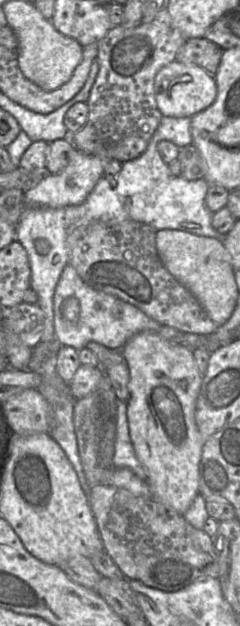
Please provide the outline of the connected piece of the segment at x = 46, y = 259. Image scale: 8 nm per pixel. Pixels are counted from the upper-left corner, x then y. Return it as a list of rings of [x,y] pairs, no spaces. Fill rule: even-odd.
[[[162,116],[146,150],[139,157],[122,163],[115,182],[101,177],[83,203],[60,208],[24,206],[16,225],[16,240],[27,252],[31,269],[30,288],[37,294],[37,304],[45,315],[42,342],[55,341],[54,292],[62,271],[69,264],[67,237],[76,228],[96,221],[134,220],[150,225],[157,231],[172,229],[219,240],[224,238],[212,226],[213,213],[205,203],[210,184],[204,178],[189,181],[172,175],[157,149],[161,140],[171,141],[179,148],[191,145],[191,117]],[[40,239],[50,243],[46,255],[37,252],[35,242]]]

